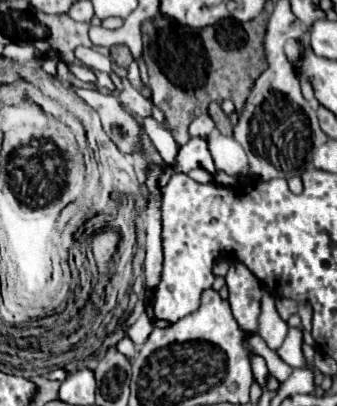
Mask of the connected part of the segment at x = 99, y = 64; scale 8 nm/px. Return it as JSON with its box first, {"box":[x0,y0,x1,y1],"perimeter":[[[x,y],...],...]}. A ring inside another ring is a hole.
{"box":[74,46,112,74],"perimeter":[[[80,46],[80,48],[74,50],[74,54],[76,54],[76,58],[78,58],[86,68],[90,68],[90,70],[100,70],[100,72],[108,72],[108,74],[112,72],[112,62],[110,62],[110,58],[104,56],[104,54],[98,54],[98,52],[92,50],[92,48]]]}

